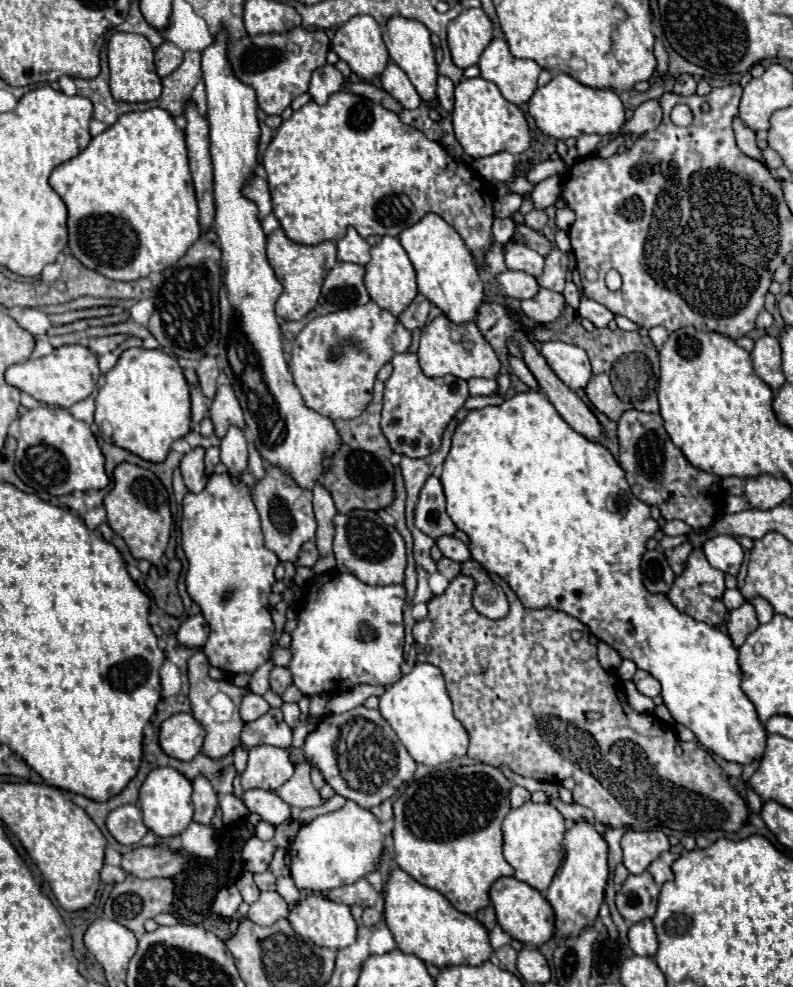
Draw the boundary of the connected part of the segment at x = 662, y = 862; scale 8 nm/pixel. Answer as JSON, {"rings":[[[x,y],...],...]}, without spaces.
{"rings":[[[668,851],[668,853],[662,853],[656,861],[652,861],[652,863],[650,863],[648,873],[652,873],[652,877],[654,877],[654,881],[656,881],[658,885],[662,885],[662,883],[666,883],[666,881],[672,881],[672,879],[674,879],[672,863],[676,861],[676,857],[678,857],[676,853]]]}

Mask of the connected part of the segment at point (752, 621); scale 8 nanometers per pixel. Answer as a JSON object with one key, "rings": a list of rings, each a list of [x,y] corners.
{"rings":[[[744,603],[740,609],[730,611],[730,619],[728,619],[728,633],[732,637],[732,643],[736,647],[740,647],[746,637],[758,627],[758,619],[756,619],[756,611],[750,603]]]}

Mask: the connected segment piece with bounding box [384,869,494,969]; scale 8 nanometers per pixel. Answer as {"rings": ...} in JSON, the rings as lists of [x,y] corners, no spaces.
{"rings":[[[394,869],[384,887],[384,917],[402,953],[414,953],[438,969],[454,965],[476,967],[486,963],[494,951],[482,923],[456,911],[440,891],[420,885],[402,869]]]}

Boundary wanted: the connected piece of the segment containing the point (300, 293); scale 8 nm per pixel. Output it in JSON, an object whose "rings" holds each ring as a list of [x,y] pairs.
{"rings":[[[278,227],[266,237],[266,255],[270,267],[284,287],[282,295],[276,301],[276,315],[282,319],[302,319],[316,307],[324,277],[328,275],[332,265],[336,265],[336,243],[324,241],[318,245],[300,245],[288,239],[284,229]]]}

